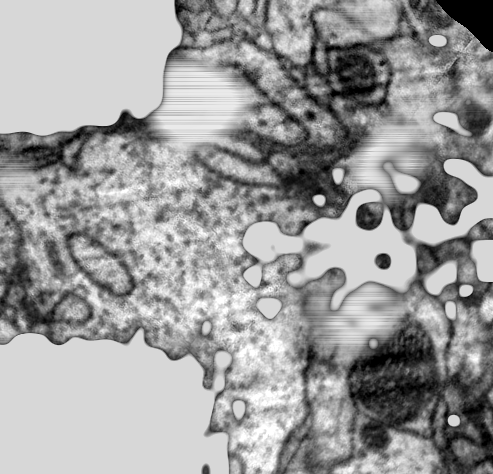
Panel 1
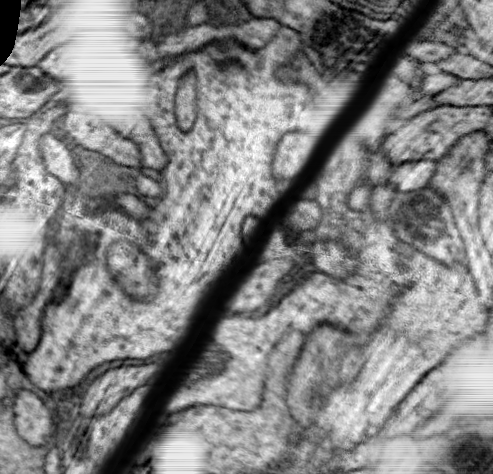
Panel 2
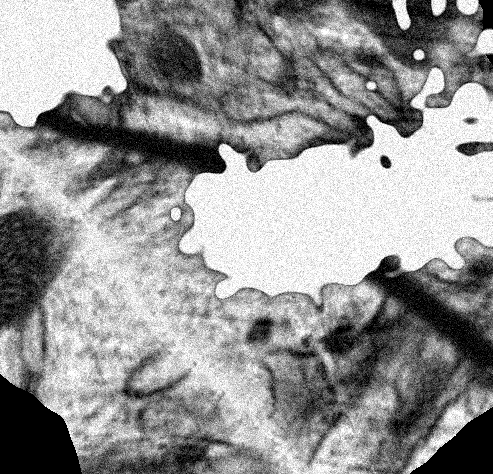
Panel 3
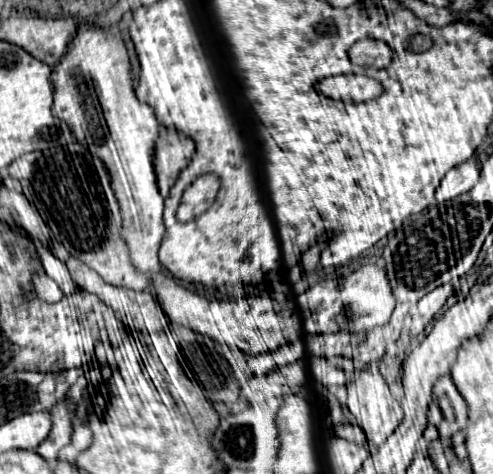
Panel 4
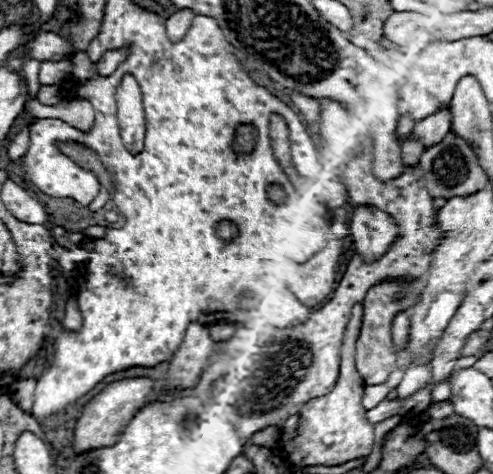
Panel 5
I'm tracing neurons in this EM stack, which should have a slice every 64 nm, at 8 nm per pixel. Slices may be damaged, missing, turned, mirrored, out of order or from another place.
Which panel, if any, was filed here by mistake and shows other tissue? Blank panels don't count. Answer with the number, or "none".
none

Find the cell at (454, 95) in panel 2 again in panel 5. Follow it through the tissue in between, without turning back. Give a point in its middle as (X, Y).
(470, 22)

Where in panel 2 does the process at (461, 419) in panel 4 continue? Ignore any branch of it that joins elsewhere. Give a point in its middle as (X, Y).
(430, 51)

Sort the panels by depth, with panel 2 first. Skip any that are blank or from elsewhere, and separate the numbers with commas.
2, 5, 1, 3, 4

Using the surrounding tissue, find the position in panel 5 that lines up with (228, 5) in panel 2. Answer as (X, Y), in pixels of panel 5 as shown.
(148, 15)

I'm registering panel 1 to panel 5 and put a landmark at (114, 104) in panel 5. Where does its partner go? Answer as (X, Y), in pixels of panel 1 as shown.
(85, 272)

